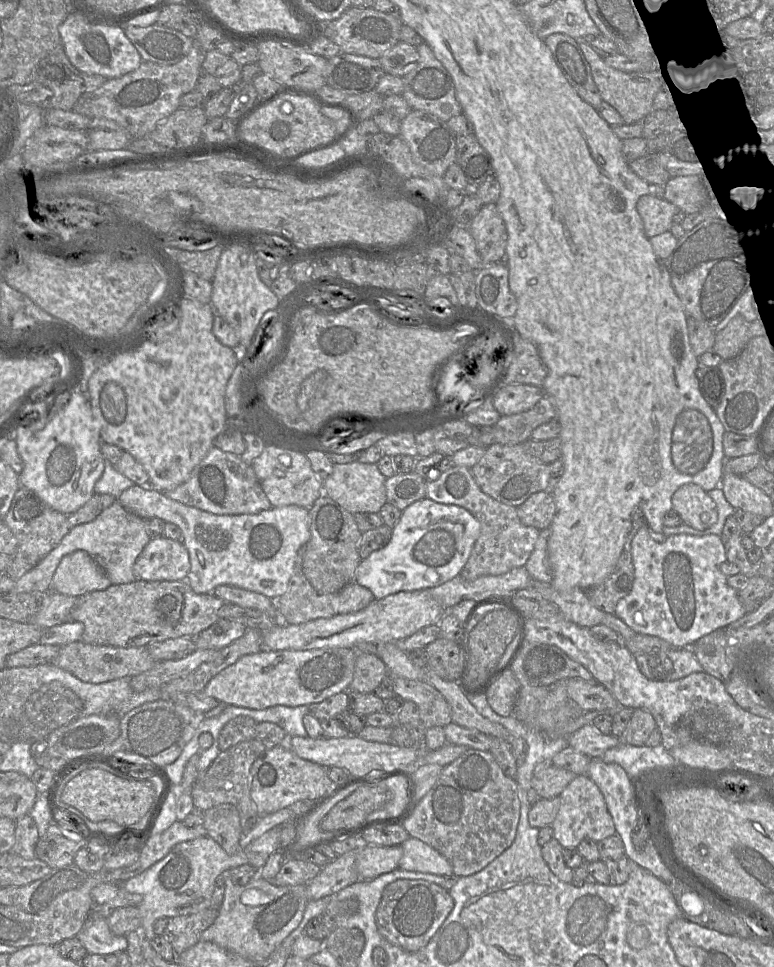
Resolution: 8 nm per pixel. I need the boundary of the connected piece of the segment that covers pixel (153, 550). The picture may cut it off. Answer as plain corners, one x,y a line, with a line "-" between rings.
165,536
151,538
133,566
136,578
144,581
184,581
189,570
184,544

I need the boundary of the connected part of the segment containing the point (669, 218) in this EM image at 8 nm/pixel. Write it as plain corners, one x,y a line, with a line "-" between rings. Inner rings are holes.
652,195
643,196
637,207
650,239
670,232
676,216
681,212
672,202

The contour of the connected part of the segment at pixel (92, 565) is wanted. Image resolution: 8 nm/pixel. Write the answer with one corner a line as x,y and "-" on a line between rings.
77,550
62,558
55,570
51,590
80,597
105,590
111,585
105,571
84,551

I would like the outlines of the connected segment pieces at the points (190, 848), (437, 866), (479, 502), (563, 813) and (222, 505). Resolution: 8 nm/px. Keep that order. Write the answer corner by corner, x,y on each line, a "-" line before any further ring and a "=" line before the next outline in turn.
209,835
180,842
160,861
138,876
125,882
125,889
143,897
137,906
142,917
144,935
152,941
154,923
159,918
190,915
211,907
217,878
225,871
245,865
248,858
243,849
234,855
227,854
=
409,837
401,844
401,847
403,855
399,862
400,869
441,876
453,874
450,862
437,850
421,840
=
452,466
447,469
438,479
426,483
426,497
435,502
461,506
480,522
481,533
460,573
462,578
472,581
481,576
497,576
526,565
541,531
525,526
519,519
517,507
503,504
485,494
475,481
471,468
=
587,774
576,775
559,795
560,807
551,824
553,837
564,849
575,849
584,839
596,842
616,834
615,825
610,815
603,794
=
211,447
207,455
193,469
190,477
183,484
164,492
169,498
182,504
196,507
217,515
257,514
272,507
270,500
264,493
251,465
242,461
239,455
224,452
217,447

